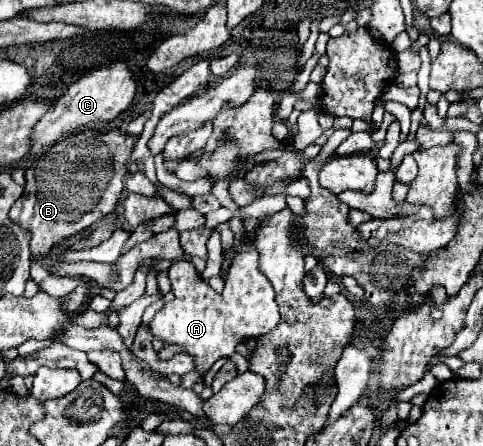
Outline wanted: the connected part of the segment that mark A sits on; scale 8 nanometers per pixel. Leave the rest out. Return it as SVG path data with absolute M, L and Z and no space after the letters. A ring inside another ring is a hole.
M233 217L229 227L235 233L235 249L231 257L231 269L225 279L225 289L217 293L187 259L173 261L169 267L169 281L175 299L165 303L149 323L155 337L161 337L165 345L179 345L185 353L195 357L197 369L207 371L219 357L235 353L239 343L257 339L279 325L279 307L275 303L273 285L263 277L259 269L259 251L255 247L255 235L243 225L243 219Z

